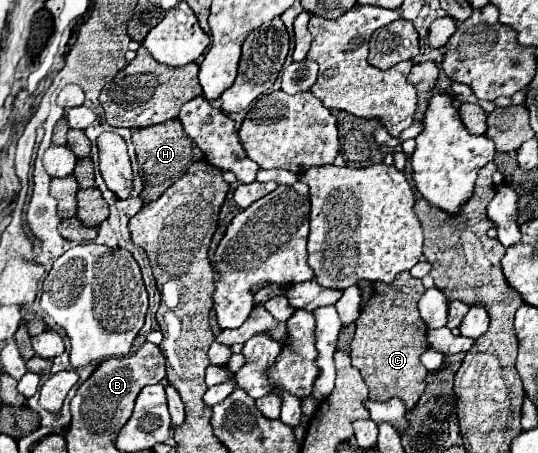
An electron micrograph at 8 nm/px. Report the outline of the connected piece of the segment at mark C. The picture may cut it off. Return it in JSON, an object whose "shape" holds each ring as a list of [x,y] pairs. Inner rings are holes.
{"shape":[[[408,271],[400,273],[394,283],[374,283],[374,297],[364,305],[358,321],[356,321],[356,333],[352,341],[352,365],[362,373],[364,383],[370,389],[370,399],[372,401],[388,401],[390,397],[400,397],[408,409],[412,409],[418,401],[418,397],[424,391],[424,377],[428,375],[426,367],[420,363],[420,355],[428,349],[426,343],[426,325],[420,321],[418,313],[418,299],[424,293],[424,285],[420,279],[412,277]]]}

